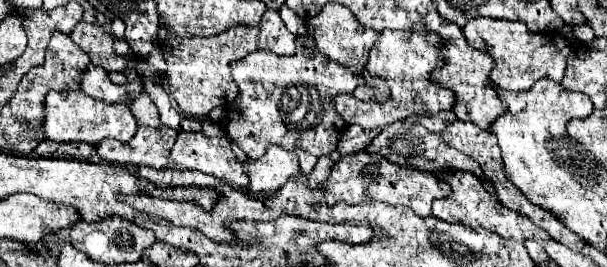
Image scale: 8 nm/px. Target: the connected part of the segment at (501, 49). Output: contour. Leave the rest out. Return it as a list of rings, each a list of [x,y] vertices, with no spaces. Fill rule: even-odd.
[[[477,17],[467,23],[463,29],[465,39],[479,51],[485,51],[495,57],[495,67],[491,71],[491,81],[507,91],[521,93],[529,89],[535,81],[547,77],[555,83],[561,83],[565,75],[565,61],[569,55],[569,41],[559,31],[557,35],[531,33],[521,21],[501,21],[489,17]]]

